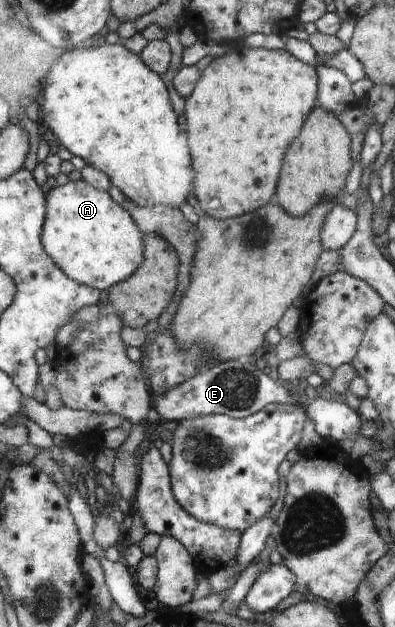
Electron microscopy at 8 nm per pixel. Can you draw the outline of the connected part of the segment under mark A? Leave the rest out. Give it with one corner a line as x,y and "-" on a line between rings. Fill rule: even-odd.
83,179
69,181
57,185
47,194
47,222
43,225
42,241
50,258
74,282
95,287
98,290
109,290
111,286
126,281
131,274
136,273
142,266
142,234
138,224
132,222
131,214
120,208
108,192
100,192

